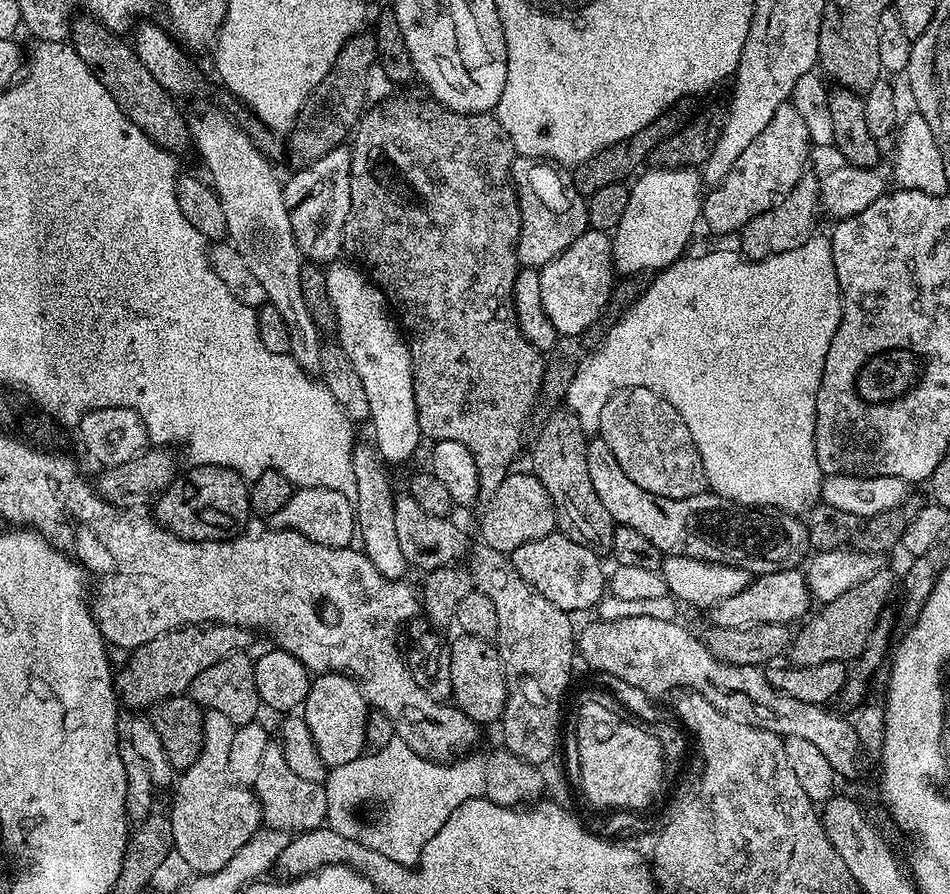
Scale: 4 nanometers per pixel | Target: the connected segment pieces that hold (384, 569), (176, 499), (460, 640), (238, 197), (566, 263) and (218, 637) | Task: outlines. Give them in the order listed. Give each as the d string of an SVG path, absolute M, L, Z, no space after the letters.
M357 443L352 450L352 465L354 466L354 482L358 490L356 509L356 526L358 529L358 544L364 553L374 562L374 566L387 580L403 580L408 568L406 546L398 538L398 529L394 527L394 510L397 497L392 496L392 484L388 481L385 461L371 443Z
M198 464L189 467L189 472L177 475L172 485L165 488L159 496L155 497L156 513L154 519L160 527L167 532L173 532L183 540L194 542L214 542L215 540L235 540L237 536L245 535L248 519L253 519L251 508L251 494L249 481L240 473L230 470L226 466L217 464Z
M460 634L450 644L451 699L476 724L487 726L501 719L508 697L508 683L500 661L500 649L480 634Z
M204 104L193 116L187 117L187 122L191 143L194 148L196 144L212 175L211 187L218 197L219 208L226 214L227 239L241 252L251 273L258 278L267 303L272 304L274 310L282 314L282 322L286 322L286 331L290 334L288 355L304 372L319 373L322 337L302 298L302 257L294 242L294 230L290 230L290 214L284 201L282 180L276 177L269 157L222 109Z
M589 230L580 233L562 254L539 269L542 286L542 310L554 322L554 330L561 337L578 335L592 327L612 296L614 269L612 242L609 233Z
M206 624L203 626L189 626L179 629L175 632L163 632L163 634L161 634L158 638L154 638L150 642L143 644L142 647L135 649L135 651L129 655L132 657L129 658L128 665L126 665L125 668L121 670L121 672L119 669L119 671L115 673L114 687L118 693L119 699L123 701L123 703L125 700L125 702L128 703L130 707L136 708L132 710L144 710L149 706L156 704L159 700L169 700L169 698L172 696L183 696L189 691L189 689L191 689L194 678L198 678L198 674L202 674L202 670L206 670L206 666L214 666L214 662L222 662L222 658L226 658L232 652L242 652L251 649L250 646L252 644L252 636L253 633L249 631L249 629L239 628L233 624Z

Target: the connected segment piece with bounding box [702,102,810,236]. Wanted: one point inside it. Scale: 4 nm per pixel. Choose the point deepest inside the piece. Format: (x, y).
(768, 169)

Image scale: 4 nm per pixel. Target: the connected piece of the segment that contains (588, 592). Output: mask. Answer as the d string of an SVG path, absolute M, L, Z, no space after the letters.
M559 530L546 538L526 542L526 546L518 546L518 550L510 553L510 559L523 580L563 612L577 614L587 608L595 609L606 595L606 568L604 572L601 557Z

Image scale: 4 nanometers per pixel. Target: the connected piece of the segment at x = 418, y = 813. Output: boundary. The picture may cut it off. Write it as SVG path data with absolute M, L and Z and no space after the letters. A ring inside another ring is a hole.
M393 738L388 745L376 751L358 757L354 762L346 762L342 766L331 769L323 783L328 807L327 827L338 834L349 836L352 840L359 840L370 850L378 850L378 854L386 854L386 858L394 858L401 862L416 862L420 859L420 852L434 838L442 826L466 802L478 800L484 796L486 774L484 773L483 759L468 754L451 762L437 762L420 756L406 742ZM363 804L377 804L380 807L380 817L369 824L355 824L352 821L352 811Z

